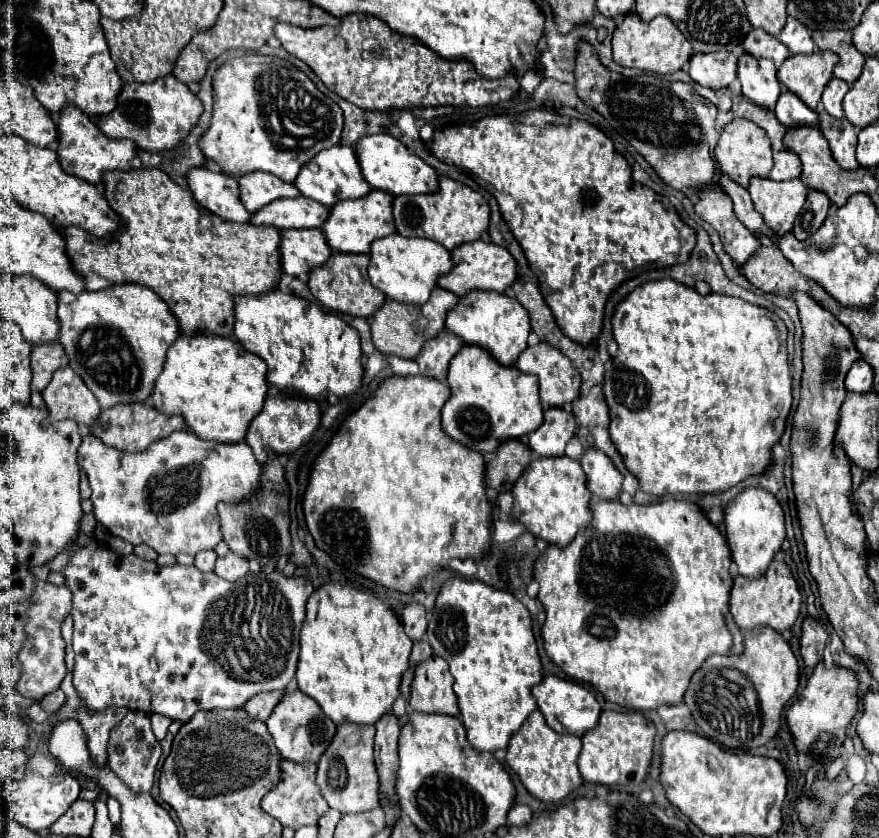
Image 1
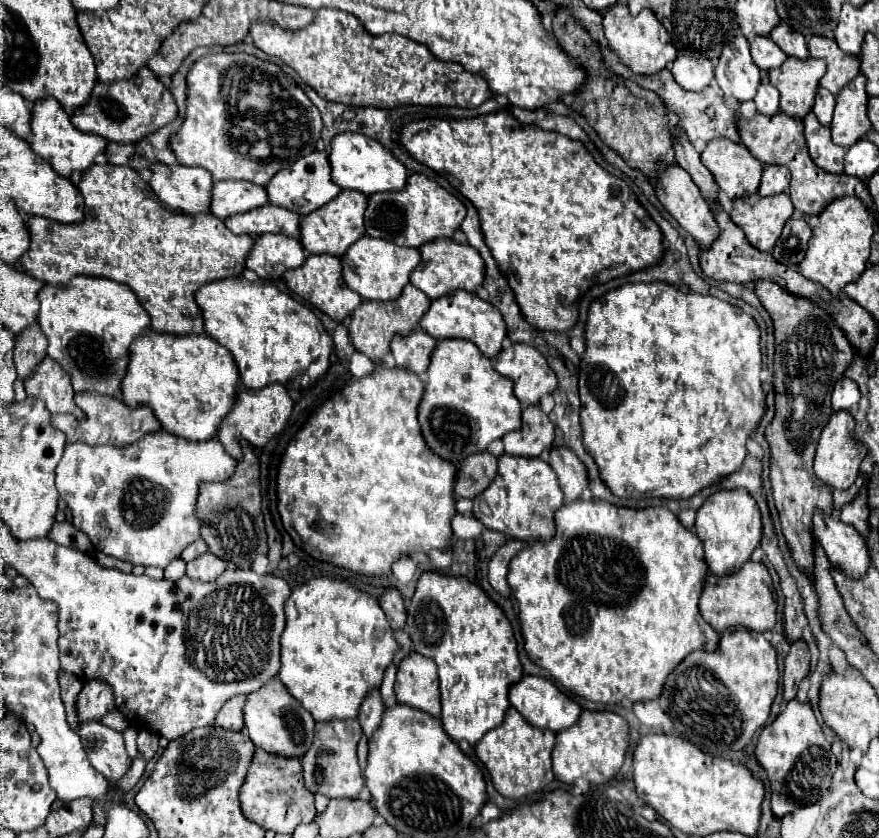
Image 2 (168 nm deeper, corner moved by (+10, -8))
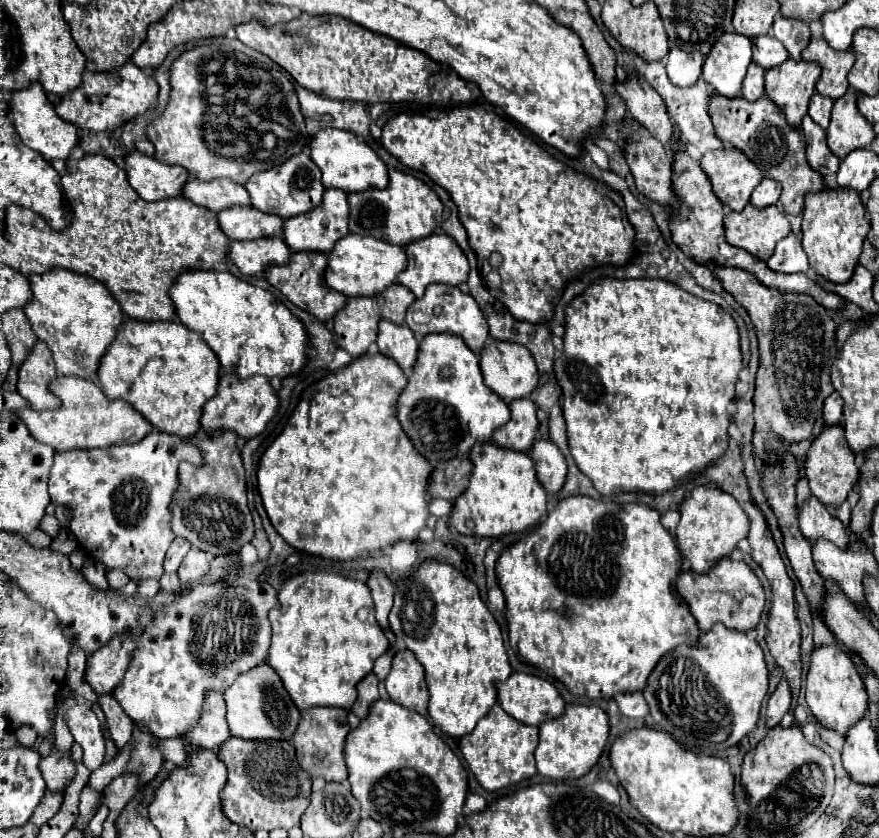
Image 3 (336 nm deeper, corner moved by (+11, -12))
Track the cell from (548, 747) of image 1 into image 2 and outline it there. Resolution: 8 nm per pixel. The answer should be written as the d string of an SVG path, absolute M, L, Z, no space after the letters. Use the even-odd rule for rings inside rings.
M511 706L505 712L505 720L489 730L477 744L475 754L485 764L495 790L511 800L523 802L527 796L543 790L549 782L553 782L551 774L551 750L555 744L555 734L551 730L539 730L525 722L523 716Z

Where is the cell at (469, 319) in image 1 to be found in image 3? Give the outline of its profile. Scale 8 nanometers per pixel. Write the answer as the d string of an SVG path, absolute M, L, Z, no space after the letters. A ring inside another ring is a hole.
M446 284L428 286L426 294L420 300L416 300L414 306L408 308L406 324L420 340L426 338L428 334L438 334L438 332L450 332L462 336L468 348L476 354L482 354L490 334L486 326L486 318L482 318L482 312L474 302L474 298L470 294L464 294L458 286L446 286Z

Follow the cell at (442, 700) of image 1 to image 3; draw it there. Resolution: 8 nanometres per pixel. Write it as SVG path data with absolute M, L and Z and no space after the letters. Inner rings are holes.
M400 650L392 658L392 670L384 680L390 700L406 706L422 716L428 716L428 686L422 664L410 654L410 650Z

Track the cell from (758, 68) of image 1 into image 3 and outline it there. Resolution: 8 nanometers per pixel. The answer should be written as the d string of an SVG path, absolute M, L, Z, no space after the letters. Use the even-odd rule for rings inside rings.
M736 32L722 34L722 38L718 38L710 54L706 56L702 70L704 80L726 98L740 96L746 66L750 66L752 62L750 54L752 54L750 38Z

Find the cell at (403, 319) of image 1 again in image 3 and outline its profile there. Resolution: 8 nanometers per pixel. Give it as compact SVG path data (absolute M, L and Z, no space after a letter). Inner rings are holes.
M402 284L390 286L386 292L374 296L374 298L350 298L348 304L344 306L344 310L340 310L334 316L334 334L336 334L338 346L344 348L354 358L364 356L368 352L370 344L374 344L378 340L378 322L390 320L394 324L404 324L406 310L414 300L416 300L414 294Z

